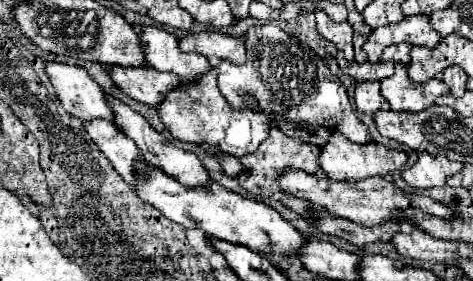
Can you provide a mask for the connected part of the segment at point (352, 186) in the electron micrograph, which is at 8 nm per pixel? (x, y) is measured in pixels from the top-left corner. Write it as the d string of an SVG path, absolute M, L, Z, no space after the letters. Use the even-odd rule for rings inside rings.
M286 171L286 175L280 175L278 183L280 183L280 189L284 193L306 199L314 205L320 205L320 207L328 209L332 215L352 219L352 221L356 221L360 225L366 225L366 227L378 225L384 219L398 219L400 221L400 219L404 219L402 211L406 211L410 207L422 209L428 215L440 215L444 219L454 215L452 209L444 207L442 203L438 203L438 201L434 201L426 195L410 195L410 193L398 189L388 177L368 177L368 179L362 179L360 183L344 183L344 181L336 181L328 175L320 177L318 173L308 175L304 171ZM396 209L400 209L400 211L396 211Z

